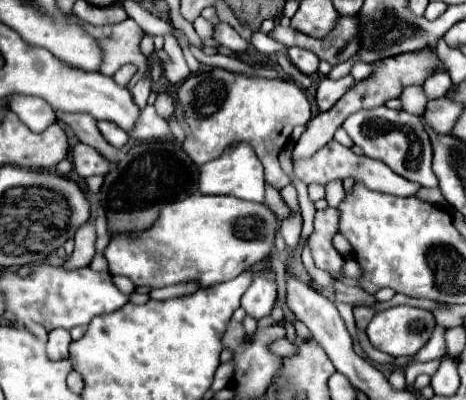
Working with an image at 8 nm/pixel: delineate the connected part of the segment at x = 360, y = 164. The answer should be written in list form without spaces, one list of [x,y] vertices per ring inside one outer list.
[[[330,141],[326,147],[322,147],[312,159],[302,159],[302,161],[296,161],[294,163],[294,171],[296,175],[306,183],[320,183],[320,185],[326,185],[334,179],[346,179],[346,177],[354,177],[356,181],[364,181],[364,185],[372,191],[378,191],[378,193],[388,193],[388,195],[396,195],[396,197],[414,197],[420,189],[418,183],[412,183],[404,177],[400,177],[398,173],[394,173],[388,165],[380,163],[380,161],[372,161],[368,157],[358,157],[354,155],[348,147],[340,145],[338,141]]]

